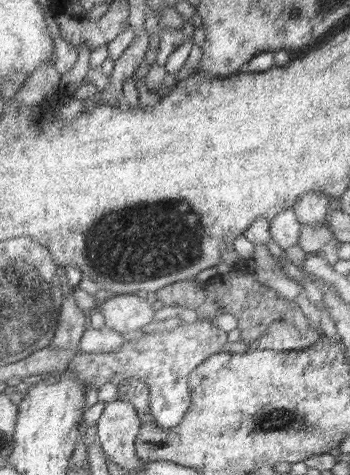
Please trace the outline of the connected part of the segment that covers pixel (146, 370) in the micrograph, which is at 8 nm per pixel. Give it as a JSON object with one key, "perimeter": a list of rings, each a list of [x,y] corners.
{"perimeter":[[[206,312],[191,324],[181,322],[169,332],[152,332],[135,341],[126,341],[124,347],[114,353],[82,352],[70,360],[69,370],[87,381],[90,388],[100,389],[106,383],[120,384],[132,378],[145,381],[150,386],[150,418],[164,429],[180,425],[192,403],[189,375],[210,357],[222,353],[228,332],[214,324]]]}

